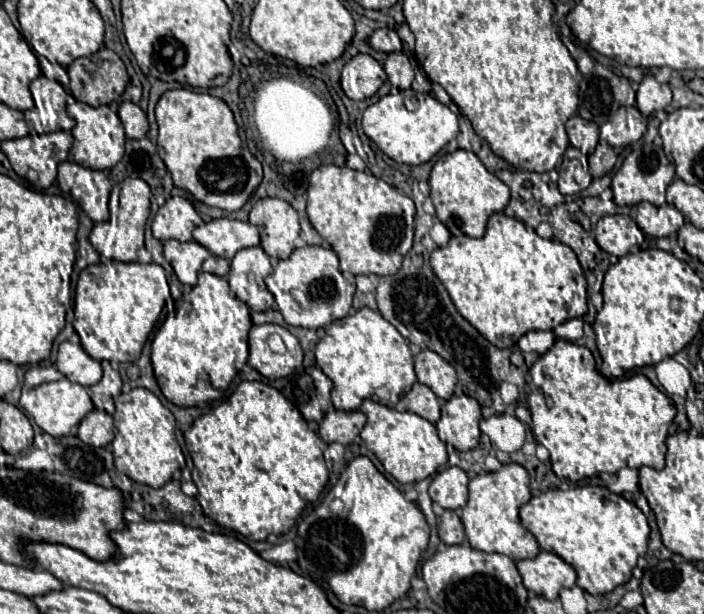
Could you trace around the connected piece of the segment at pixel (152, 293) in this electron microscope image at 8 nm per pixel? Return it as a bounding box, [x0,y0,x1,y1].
[74,262,175,362]

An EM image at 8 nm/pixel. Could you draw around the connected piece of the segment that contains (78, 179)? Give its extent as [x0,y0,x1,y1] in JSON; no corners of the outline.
[58,160,112,222]

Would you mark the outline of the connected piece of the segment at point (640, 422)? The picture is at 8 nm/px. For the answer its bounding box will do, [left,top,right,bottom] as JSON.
[528,340,676,482]

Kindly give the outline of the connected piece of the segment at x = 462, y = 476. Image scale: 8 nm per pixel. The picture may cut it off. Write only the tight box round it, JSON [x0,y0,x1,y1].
[428,468,468,508]

